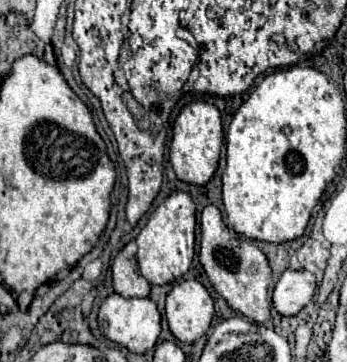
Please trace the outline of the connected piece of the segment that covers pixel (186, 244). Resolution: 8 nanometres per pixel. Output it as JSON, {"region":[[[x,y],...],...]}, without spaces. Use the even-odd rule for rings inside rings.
{"region":[[[172,193],[164,203],[160,203],[150,215],[146,227],[136,237],[138,245],[138,267],[150,285],[166,285],[182,277],[194,257],[194,229],[196,229],[196,209],[188,193]]]}

